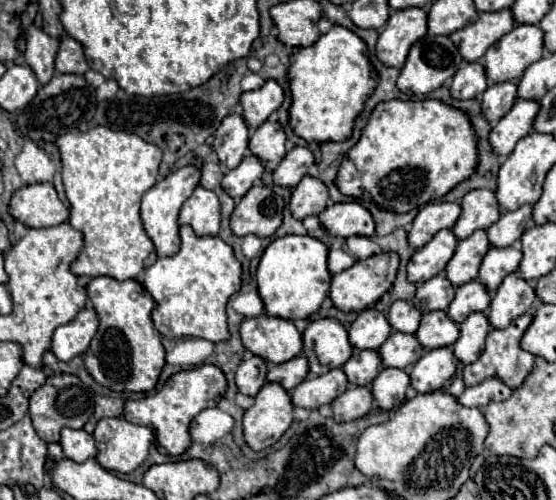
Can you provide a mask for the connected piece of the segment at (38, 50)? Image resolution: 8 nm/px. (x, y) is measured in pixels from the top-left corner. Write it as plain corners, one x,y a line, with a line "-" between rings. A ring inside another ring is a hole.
31,25
27,29
27,49
23,53
27,65
35,71
41,85
49,83
55,73
55,57
57,57
59,41
45,35
43,29

